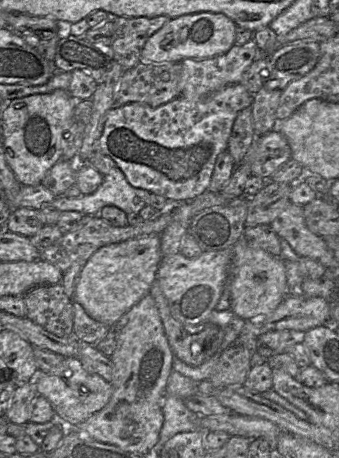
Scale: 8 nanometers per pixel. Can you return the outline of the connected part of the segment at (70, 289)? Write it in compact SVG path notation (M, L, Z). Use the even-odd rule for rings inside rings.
M151 233L130 238L117 244L107 245L99 248L87 261L76 261L62 274L64 293L73 302L79 304L84 312L99 326L110 326L149 293L162 259L159 235Z

